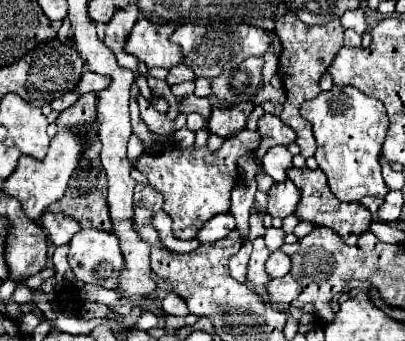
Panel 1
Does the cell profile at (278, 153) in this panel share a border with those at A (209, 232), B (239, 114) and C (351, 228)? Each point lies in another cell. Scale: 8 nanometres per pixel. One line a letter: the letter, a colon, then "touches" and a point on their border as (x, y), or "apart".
A: apart
B: apart
C: touches (286, 172)

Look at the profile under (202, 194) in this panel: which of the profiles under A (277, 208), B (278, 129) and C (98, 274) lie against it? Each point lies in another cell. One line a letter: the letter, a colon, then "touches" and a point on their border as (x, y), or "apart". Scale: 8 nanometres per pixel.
A: apart
B: touches (259, 141)
C: apart

